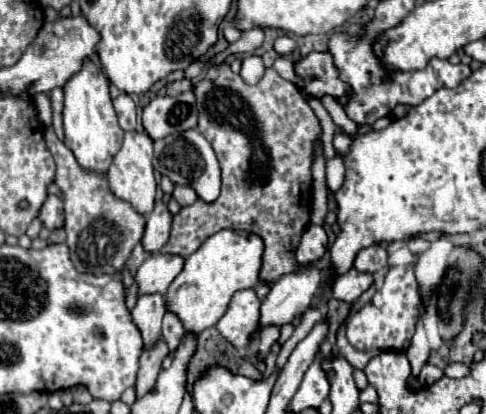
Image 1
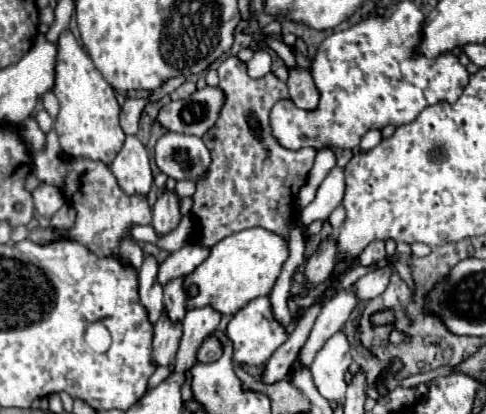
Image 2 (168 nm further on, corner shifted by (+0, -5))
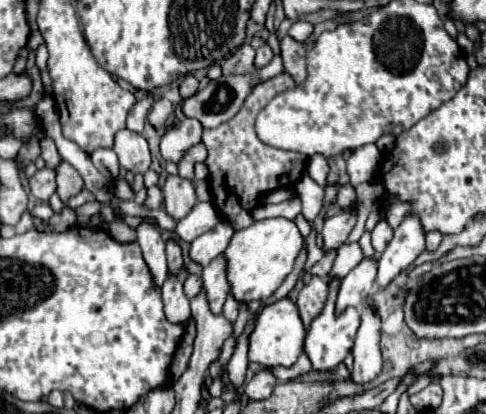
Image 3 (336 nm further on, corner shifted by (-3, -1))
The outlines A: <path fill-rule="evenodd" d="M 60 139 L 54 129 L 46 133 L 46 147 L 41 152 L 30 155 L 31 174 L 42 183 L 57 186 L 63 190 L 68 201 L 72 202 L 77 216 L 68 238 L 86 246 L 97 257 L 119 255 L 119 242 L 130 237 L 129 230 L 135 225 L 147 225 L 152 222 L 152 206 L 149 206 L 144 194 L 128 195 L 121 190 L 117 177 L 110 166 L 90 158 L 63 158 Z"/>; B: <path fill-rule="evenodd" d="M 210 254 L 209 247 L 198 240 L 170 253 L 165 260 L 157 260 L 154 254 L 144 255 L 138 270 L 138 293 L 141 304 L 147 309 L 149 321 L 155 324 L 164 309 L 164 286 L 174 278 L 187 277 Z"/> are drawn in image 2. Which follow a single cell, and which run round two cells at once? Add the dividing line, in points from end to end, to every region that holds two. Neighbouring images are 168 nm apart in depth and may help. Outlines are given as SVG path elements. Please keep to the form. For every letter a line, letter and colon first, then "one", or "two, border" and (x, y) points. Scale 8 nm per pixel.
A: one
B: two, border (160, 261), (157, 280), (163, 286)

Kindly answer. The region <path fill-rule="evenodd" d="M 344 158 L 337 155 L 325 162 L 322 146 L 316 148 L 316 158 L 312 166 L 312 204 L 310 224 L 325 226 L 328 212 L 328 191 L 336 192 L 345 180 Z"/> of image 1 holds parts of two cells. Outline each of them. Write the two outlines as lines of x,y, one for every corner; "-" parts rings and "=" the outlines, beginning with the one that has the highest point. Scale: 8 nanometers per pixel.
322,146
316,148
316,158
313,160
312,166
312,177
310,224
325,226
329,190
326,182
326,162
323,157
=
337,155
334,159
326,162
326,182
328,190
336,192
341,188
345,180
346,169
344,166
344,158

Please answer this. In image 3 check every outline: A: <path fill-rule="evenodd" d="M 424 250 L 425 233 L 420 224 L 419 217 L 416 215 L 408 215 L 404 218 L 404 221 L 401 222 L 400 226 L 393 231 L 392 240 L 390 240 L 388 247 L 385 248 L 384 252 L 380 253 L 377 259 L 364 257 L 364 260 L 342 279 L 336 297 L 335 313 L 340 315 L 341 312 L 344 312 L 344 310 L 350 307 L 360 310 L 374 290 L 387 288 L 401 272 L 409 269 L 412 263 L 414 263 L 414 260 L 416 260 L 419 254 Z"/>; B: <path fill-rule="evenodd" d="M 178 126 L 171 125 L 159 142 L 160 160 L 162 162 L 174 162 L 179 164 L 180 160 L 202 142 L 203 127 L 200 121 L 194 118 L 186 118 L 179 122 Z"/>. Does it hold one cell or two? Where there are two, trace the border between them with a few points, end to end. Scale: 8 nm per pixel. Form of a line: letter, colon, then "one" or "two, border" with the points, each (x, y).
A: two, border (377, 259), (374, 279), (375, 289)
B: one

